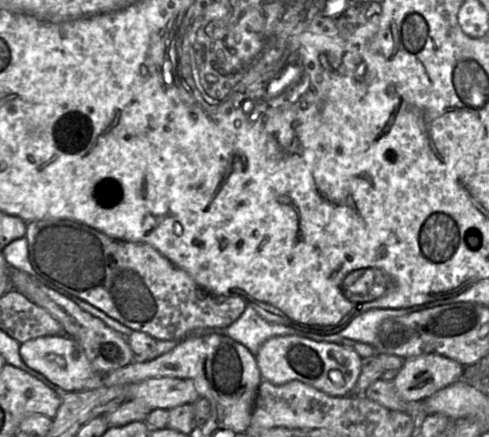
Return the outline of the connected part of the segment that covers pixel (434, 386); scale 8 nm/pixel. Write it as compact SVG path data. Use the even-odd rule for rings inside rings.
M438 354L407 358L392 383L405 401L423 401L462 379L464 366Z

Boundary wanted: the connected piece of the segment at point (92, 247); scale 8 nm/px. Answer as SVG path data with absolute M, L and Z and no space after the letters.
M41 219L27 221L25 237L28 242L29 261L33 269L42 277L53 284L66 290L68 293L90 303L109 317L135 331L141 331L152 336L156 340L181 341L191 332L198 329L223 329L235 322L245 310L248 301L239 294L216 295L200 287L188 273L175 265L168 257L164 256L153 246L146 243L132 242L117 239L106 233L71 219Z

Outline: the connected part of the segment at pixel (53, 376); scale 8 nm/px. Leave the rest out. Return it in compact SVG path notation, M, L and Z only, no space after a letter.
M65 334L42 336L21 343L19 353L28 367L43 374L66 393L83 391L86 382L95 373L84 349Z

